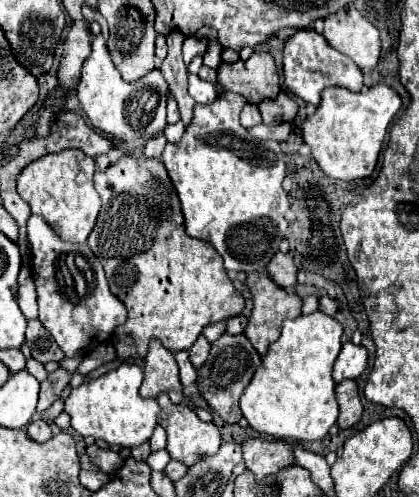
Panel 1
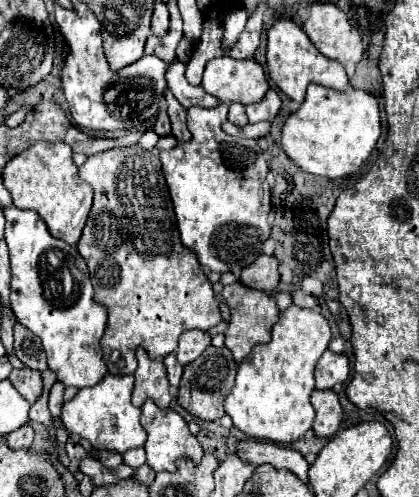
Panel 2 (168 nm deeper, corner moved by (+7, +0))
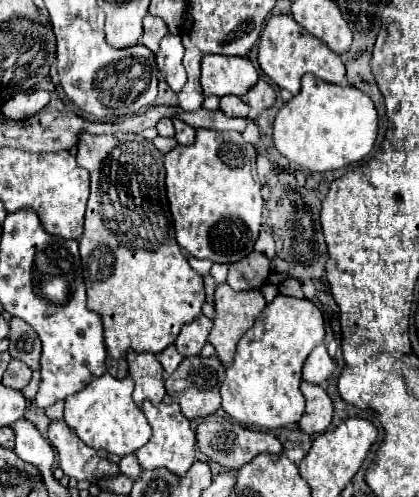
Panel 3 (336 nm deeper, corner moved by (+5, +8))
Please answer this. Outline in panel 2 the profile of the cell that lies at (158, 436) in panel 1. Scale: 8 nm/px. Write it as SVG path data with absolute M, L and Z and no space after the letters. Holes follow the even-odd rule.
M142 446L140 448L132 448L130 452L124 454L124 464L140 468L144 462L146 462L146 450Z

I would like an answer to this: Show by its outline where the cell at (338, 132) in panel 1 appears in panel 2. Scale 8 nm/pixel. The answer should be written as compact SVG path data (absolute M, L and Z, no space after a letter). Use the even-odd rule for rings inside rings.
M310 84L306 92L306 100L300 106L298 112L290 114L282 128L282 148L286 154L308 174L324 176L324 178L346 178L360 170L360 166L368 160L370 152L376 146L376 140L380 138L380 106L378 98L372 92L366 90L354 90L348 88L346 92L338 92L326 86Z

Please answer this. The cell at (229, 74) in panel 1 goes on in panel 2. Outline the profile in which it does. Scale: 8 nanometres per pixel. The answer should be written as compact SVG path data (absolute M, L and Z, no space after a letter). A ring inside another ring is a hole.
M220 56L220 58L214 58L206 64L202 88L222 102L254 104L254 102L260 102L260 98L268 92L268 76L266 76L264 68L254 58L236 60L230 56Z

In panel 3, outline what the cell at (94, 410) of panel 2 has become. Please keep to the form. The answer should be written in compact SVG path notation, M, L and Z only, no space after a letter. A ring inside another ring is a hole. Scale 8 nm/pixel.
M106 372L104 376L94 380L94 384L88 384L82 392L72 394L64 400L64 422L86 446L94 450L106 450L116 456L132 454L152 436L152 428L146 416L132 402L132 388L134 382L130 378L116 380Z

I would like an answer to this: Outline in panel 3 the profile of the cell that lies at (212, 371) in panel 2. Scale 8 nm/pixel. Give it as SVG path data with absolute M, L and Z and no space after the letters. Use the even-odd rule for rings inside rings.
M200 356L184 358L182 364L176 368L176 372L166 378L166 394L174 402L178 402L182 414L188 420L210 416L220 408L220 392L218 390L220 390L224 372L226 372L226 368L222 364L218 364L216 356L210 356L210 358L200 358Z

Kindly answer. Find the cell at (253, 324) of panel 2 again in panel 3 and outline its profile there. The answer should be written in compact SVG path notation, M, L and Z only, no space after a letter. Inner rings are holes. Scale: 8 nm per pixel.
M220 284L214 292L214 326L210 330L210 336L208 336L208 342L214 346L216 350L216 358L228 366L230 360L234 358L234 352L236 352L236 344L238 340L242 338L242 334L254 324L256 316L260 316L262 308L266 306L266 300L264 296L260 294L260 290L250 290L250 292L234 292L228 284Z

